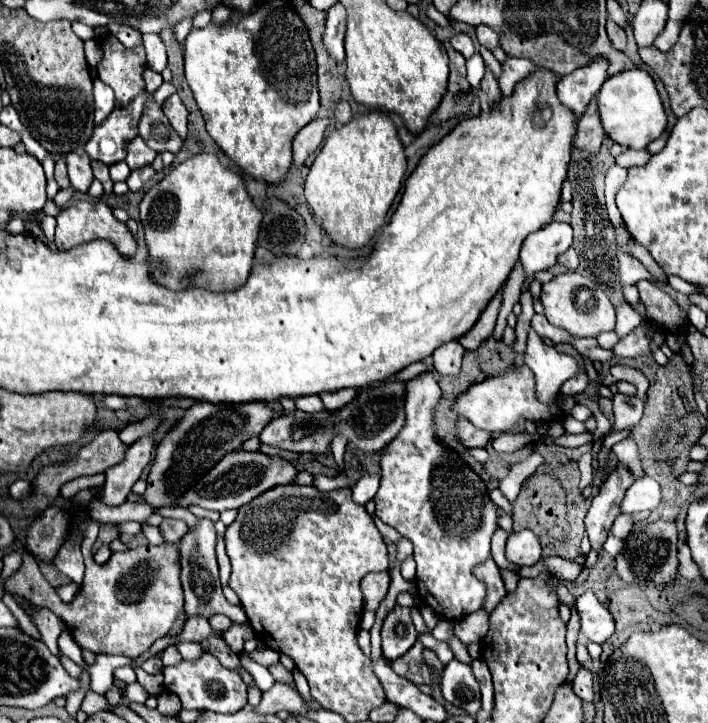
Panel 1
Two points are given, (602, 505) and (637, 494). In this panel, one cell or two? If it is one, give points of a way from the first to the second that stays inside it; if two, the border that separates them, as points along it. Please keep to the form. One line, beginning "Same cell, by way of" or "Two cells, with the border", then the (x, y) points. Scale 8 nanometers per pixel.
Two cells, with the border (620, 514), (620, 503), (622, 497), (625, 496), (625, 492), (627, 492), (629, 486), (633, 485), (633, 482), (635, 482), (636, 478)

